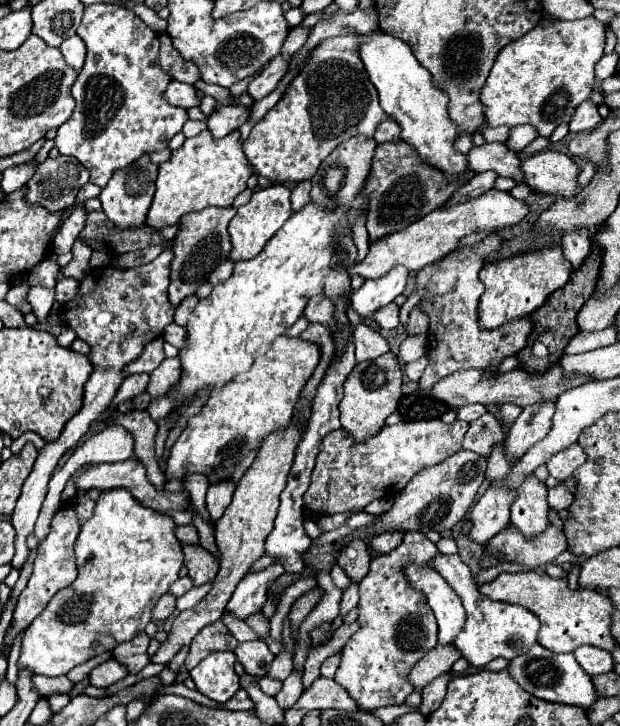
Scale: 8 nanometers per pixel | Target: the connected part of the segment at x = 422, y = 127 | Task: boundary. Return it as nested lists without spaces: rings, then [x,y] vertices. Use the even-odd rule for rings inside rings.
[[[381,30],[353,36],[363,40],[363,44],[359,44],[359,56],[365,64],[371,82],[379,92],[381,108],[389,116],[393,116],[395,122],[401,126],[403,140],[409,142],[425,162],[435,164],[439,170],[451,176],[465,172],[467,170],[465,154],[453,150],[453,140],[457,138],[457,132],[447,114],[449,98],[445,92],[437,90],[431,84],[431,74],[417,62],[413,50],[399,38],[385,34]]]

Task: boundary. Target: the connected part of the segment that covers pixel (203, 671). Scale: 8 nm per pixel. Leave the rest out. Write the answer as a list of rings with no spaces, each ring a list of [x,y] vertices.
[[[211,652],[189,674],[201,694],[209,696],[215,702],[227,702],[241,688],[233,666],[233,652]]]

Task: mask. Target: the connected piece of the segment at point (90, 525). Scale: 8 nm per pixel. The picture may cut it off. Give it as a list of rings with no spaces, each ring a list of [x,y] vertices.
[[[127,488],[103,490],[97,498],[93,516],[81,526],[75,542],[79,576],[71,586],[59,590],[47,608],[25,630],[21,640],[21,656],[17,662],[19,668],[31,670],[33,674],[61,676],[71,672],[73,666],[113,650],[117,644],[143,632],[151,620],[151,608],[167,592],[169,584],[179,578],[179,570],[183,566],[183,544],[177,540],[175,528],[177,526],[171,516],[145,508]]]

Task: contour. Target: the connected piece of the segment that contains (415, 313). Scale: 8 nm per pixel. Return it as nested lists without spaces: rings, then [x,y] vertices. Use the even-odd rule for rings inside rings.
[[[413,308],[407,322],[407,332],[413,336],[427,336],[429,332],[429,318],[419,308]]]

